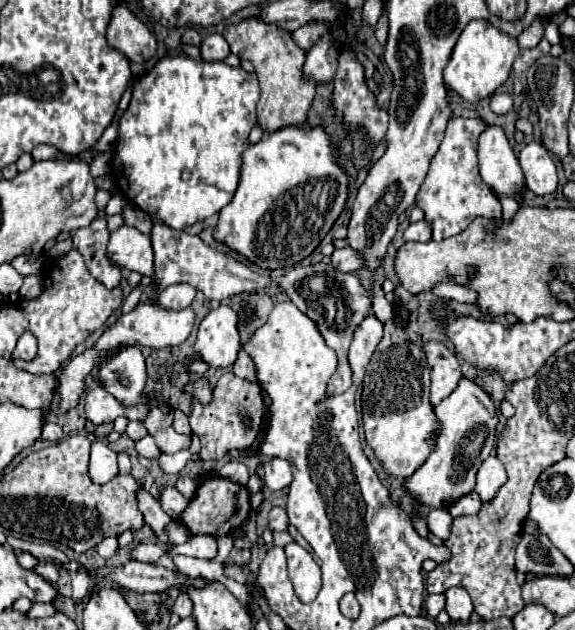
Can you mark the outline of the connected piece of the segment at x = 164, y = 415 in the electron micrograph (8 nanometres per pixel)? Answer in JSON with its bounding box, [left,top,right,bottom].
[145,404,191,454]

